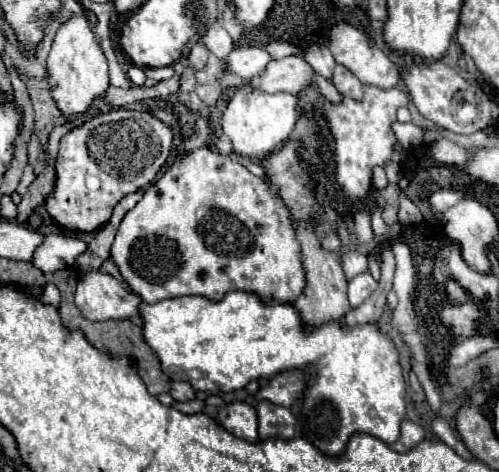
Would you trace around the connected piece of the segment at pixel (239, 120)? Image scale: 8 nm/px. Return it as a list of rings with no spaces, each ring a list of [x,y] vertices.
[[[246,85],[240,91],[236,91],[236,95],[228,101],[222,113],[222,129],[232,139],[236,153],[252,157],[252,159],[262,159],[270,151],[274,151],[278,143],[290,137],[298,119],[300,119],[300,109],[298,109],[296,95],[290,95],[290,93],[268,95],[260,89]]]

